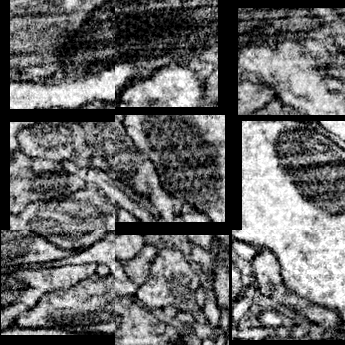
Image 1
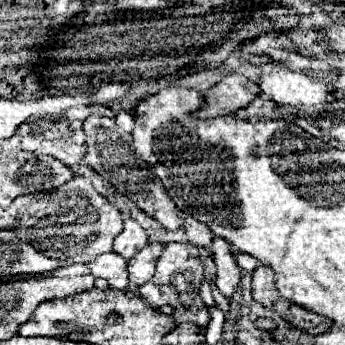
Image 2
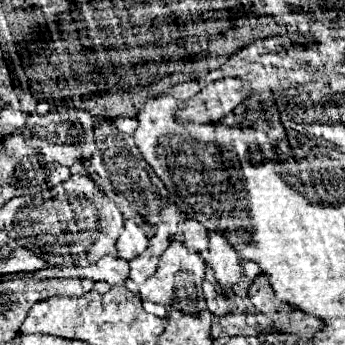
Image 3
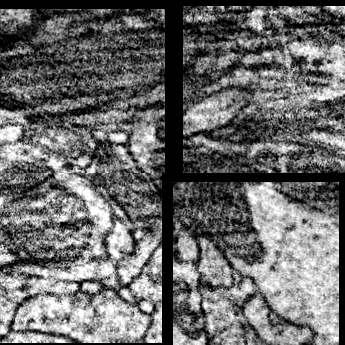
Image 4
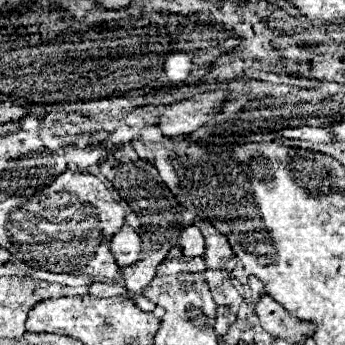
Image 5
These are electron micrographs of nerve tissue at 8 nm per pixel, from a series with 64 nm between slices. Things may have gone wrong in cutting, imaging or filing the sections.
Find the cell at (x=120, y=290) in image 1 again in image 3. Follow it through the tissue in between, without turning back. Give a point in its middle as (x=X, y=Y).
(x=115, y=271)

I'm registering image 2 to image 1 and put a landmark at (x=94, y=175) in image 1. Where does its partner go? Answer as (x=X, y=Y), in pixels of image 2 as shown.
(x=84, y=168)

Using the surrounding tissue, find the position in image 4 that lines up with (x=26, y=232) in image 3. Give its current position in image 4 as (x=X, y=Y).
(x=15, y=230)

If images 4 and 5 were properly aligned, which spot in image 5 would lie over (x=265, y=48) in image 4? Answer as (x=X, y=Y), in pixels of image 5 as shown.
(x=255, y=43)

